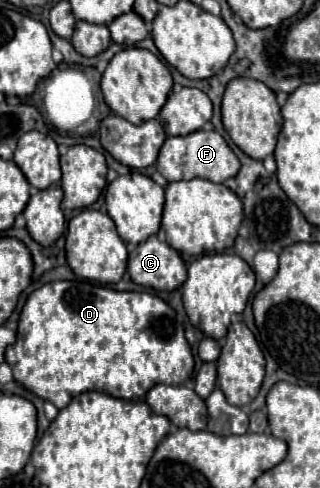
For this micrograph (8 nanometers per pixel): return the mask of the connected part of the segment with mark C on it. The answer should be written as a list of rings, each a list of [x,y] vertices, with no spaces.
[[[159,235],[149,237],[129,253],[127,271],[135,283],[157,291],[173,291],[187,279],[185,261]]]

